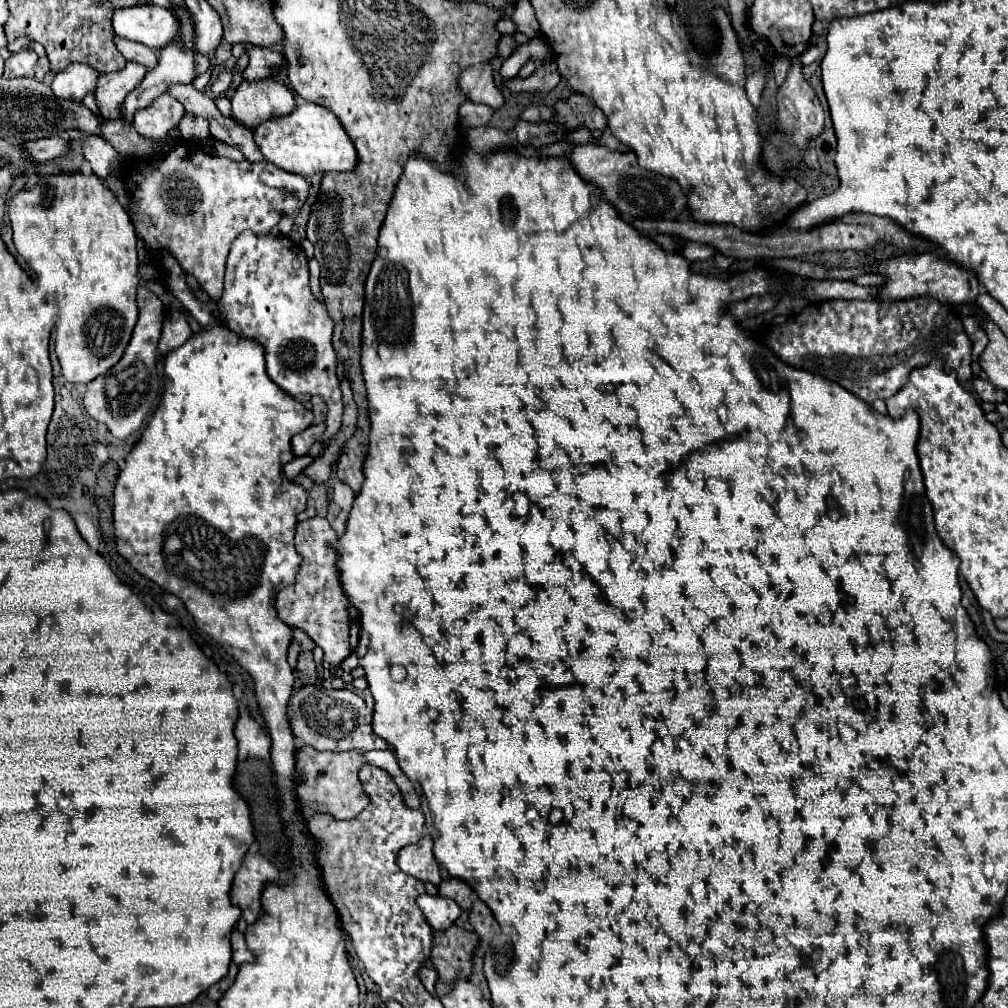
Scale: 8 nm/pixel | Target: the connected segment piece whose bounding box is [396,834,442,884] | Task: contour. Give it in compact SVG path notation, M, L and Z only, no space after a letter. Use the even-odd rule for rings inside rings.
M426 834L418 844L412 846L404 846L398 854L398 868L422 882L432 882L432 884L440 884L442 876L440 876L440 868L438 862L432 854L432 840Z

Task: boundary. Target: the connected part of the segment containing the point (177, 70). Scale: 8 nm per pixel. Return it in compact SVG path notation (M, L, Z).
M178 12L176 18L180 20L180 40L176 40L174 44L166 46L162 52L160 52L160 58L158 58L158 66L148 72L142 80L142 84L138 88L134 88L134 92L130 92L130 96L126 96L124 104L122 104L122 122L132 122L134 118L134 112L138 108L146 108L150 106L160 94L166 92L166 88L174 82L184 82L184 84L190 84L194 80L194 32L192 32L192 24L190 24L190 14L188 12Z

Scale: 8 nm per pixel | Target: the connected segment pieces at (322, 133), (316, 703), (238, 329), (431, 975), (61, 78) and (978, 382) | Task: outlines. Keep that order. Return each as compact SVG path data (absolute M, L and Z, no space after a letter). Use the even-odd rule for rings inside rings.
M300 98L294 112L290 112L288 116L262 122L254 130L254 140L268 162L304 178L326 172L350 172L358 166L356 148L334 112L312 102L300 102Z
M306 684L290 696L288 702L290 728L298 742L308 744L316 750L344 752L344 750L386 750L388 744L372 730L372 708L352 690L326 690L316 684Z
M242 232L234 240L226 264L224 294L218 302L222 324L240 338L256 340L266 352L266 372L270 380L292 396L318 394L328 404L326 432L320 442L328 442L342 426L342 392L338 388L336 352L332 348L334 322L326 306L310 292L308 258L300 244L284 234L256 236Z
M424 966L424 968L420 968L418 976L420 976L422 984L428 988L428 992L430 992L430 994L436 994L436 992L434 992L434 980L436 980L436 972L434 972L430 966Z
M70 64L64 72L58 72L52 82L52 92L58 98L78 100L82 102L88 94L86 88L96 88L98 84L98 72L86 64Z
M974 378L972 388L974 388L974 394L984 402L1004 402L1004 398L1006 398L1006 392L1002 392L1000 388L992 386L990 382L986 382L982 378Z

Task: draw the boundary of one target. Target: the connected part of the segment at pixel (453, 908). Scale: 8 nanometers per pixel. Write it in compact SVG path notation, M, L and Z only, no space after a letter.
M422 894L416 900L418 908L422 910L426 922L434 928L434 930L446 930L448 926L452 926L456 922L456 918L460 916L460 908L458 904L454 904L454 900L446 900L440 894L438 896L430 896L430 894Z

